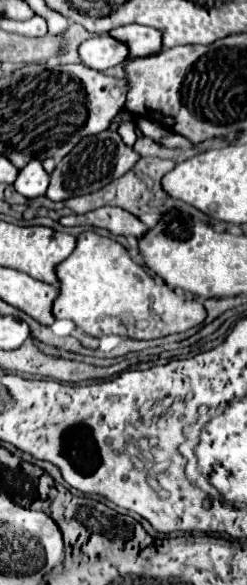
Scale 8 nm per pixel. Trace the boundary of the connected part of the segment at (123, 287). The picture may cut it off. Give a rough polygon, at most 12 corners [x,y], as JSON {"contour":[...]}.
{"contour":[[93,231],[55,271],[53,315],[139,341],[207,317]]}

